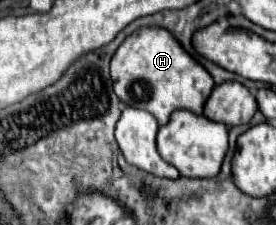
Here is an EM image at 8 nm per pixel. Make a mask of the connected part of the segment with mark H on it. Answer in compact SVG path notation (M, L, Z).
M142 27L140 31L128 35L112 57L110 75L114 81L114 93L120 101L128 107L152 113L158 125L166 125L170 113L176 109L188 109L202 115L202 107L214 87L210 73L194 61L168 31L158 27Z

